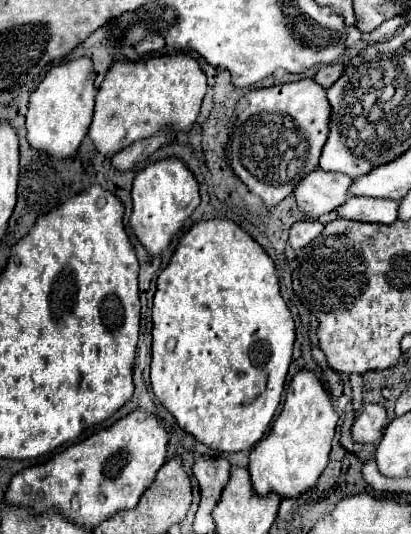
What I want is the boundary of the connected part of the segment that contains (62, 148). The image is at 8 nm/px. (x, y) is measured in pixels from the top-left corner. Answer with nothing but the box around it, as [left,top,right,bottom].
[27,58,95,160]

